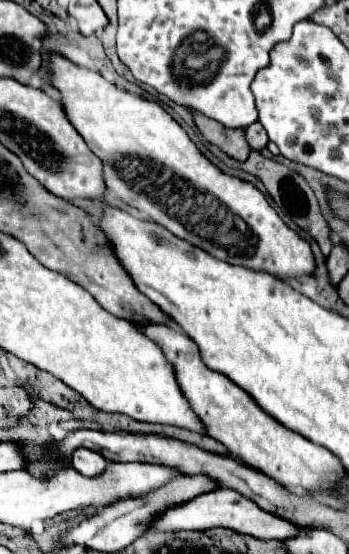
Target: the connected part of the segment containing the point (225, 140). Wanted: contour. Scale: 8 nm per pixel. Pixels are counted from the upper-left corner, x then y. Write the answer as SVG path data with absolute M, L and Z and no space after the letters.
M193 113L193 119L195 119L195 123L197 123L197 127L199 127L199 131L207 143L217 145L223 153L227 153L229 157L233 157L237 161L247 161L251 149L245 141L243 129L221 127L217 121L205 119L203 115L197 115L197 113Z

